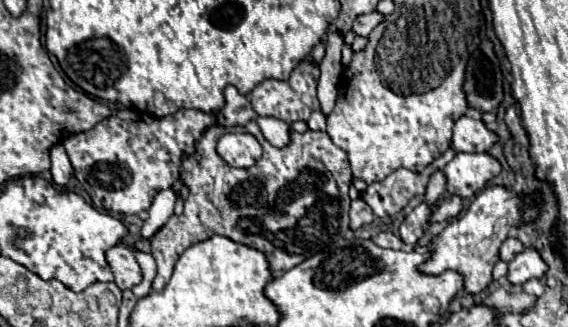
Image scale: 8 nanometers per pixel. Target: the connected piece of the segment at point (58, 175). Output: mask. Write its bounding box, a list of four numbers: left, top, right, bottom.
[50,144,72,186]

